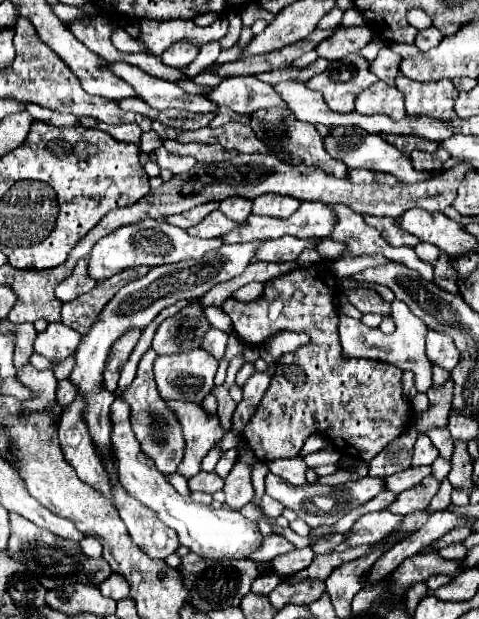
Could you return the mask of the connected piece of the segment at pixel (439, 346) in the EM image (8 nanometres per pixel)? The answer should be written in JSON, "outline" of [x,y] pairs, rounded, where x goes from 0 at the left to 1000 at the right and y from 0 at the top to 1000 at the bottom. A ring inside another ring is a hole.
{"outline":[[[894,535],[894,577],[906,590],[923,593],[927,599],[944,599],[944,593],[952,593],[960,580],[960,570],[935,541]]]}

